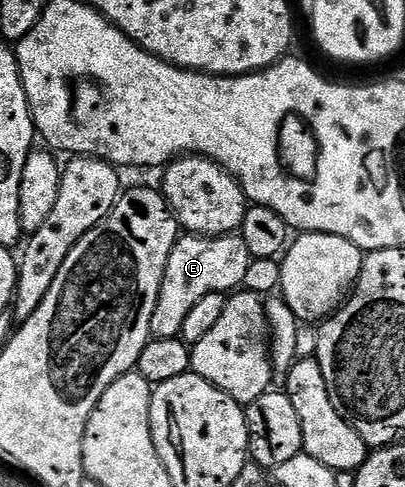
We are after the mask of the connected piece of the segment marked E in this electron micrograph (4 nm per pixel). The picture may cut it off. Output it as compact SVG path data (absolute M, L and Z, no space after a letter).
M240 235L178 236L175 247L167 259L167 271L163 271L159 303L155 303L155 312L151 314L152 336L163 340L180 338L187 314L191 312L191 307L195 307L195 303L199 303L199 299L203 299L203 295L218 291L237 291L244 286L250 260L247 243L243 243Z

